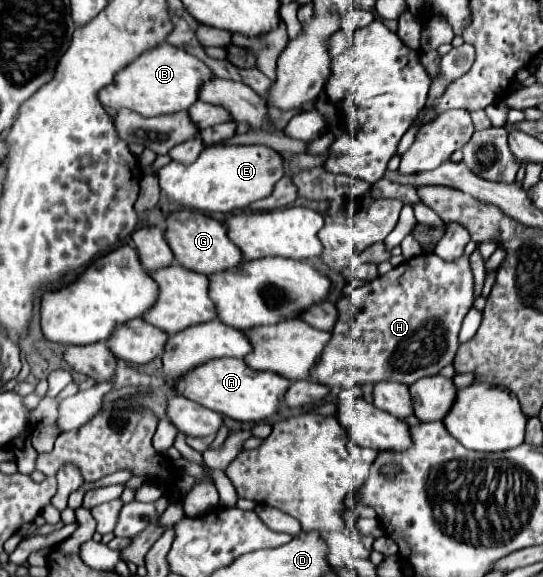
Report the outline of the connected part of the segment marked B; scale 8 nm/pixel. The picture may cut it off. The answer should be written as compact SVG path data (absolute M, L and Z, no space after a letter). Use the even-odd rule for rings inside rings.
M160 44L142 52L134 62L122 68L114 82L98 92L98 98L104 106L112 110L128 108L142 116L160 116L188 110L200 96L200 88L214 78L214 72L196 56L188 54L184 48L172 44Z

